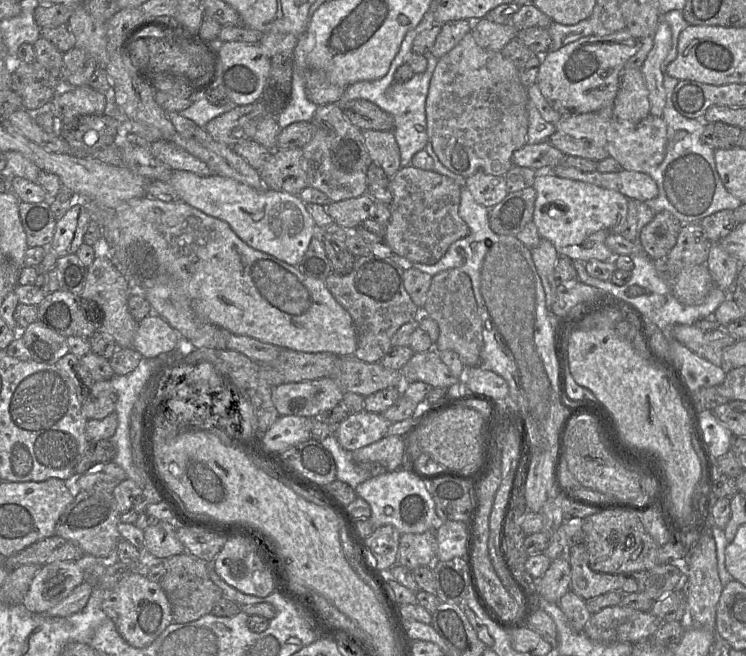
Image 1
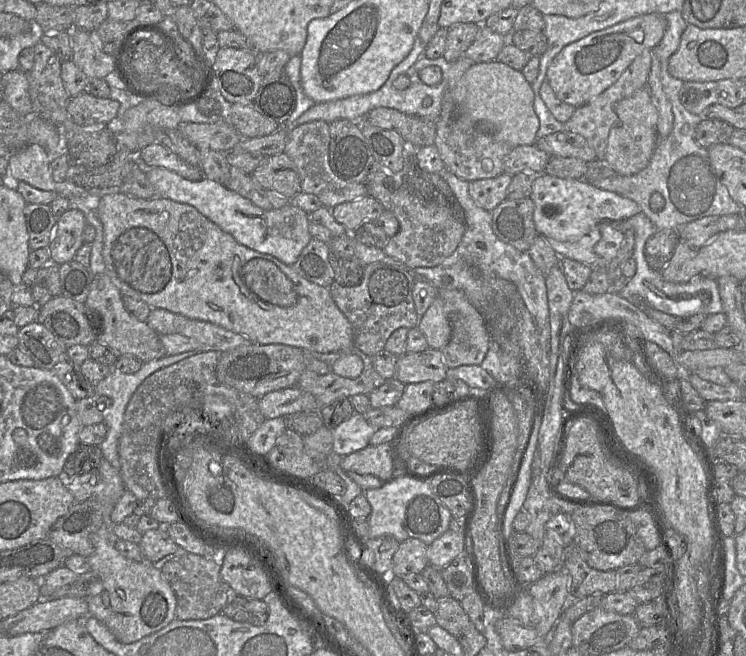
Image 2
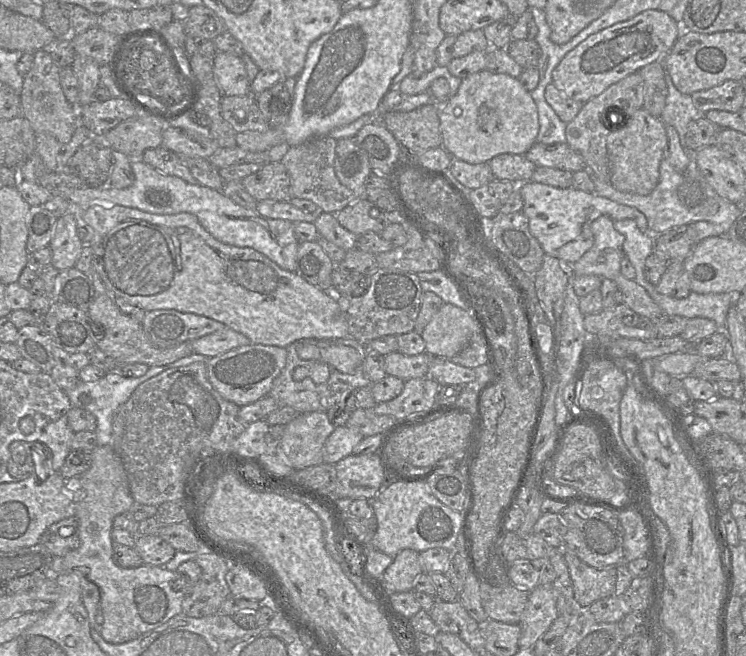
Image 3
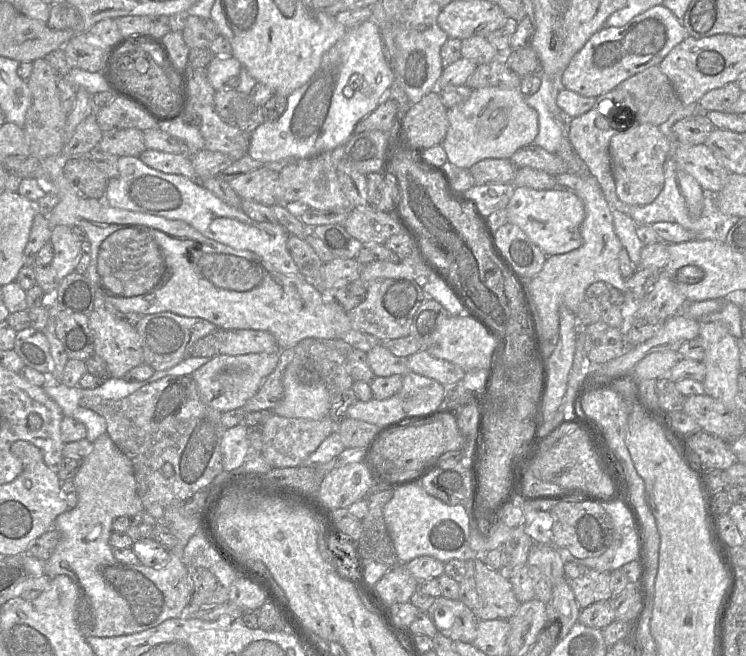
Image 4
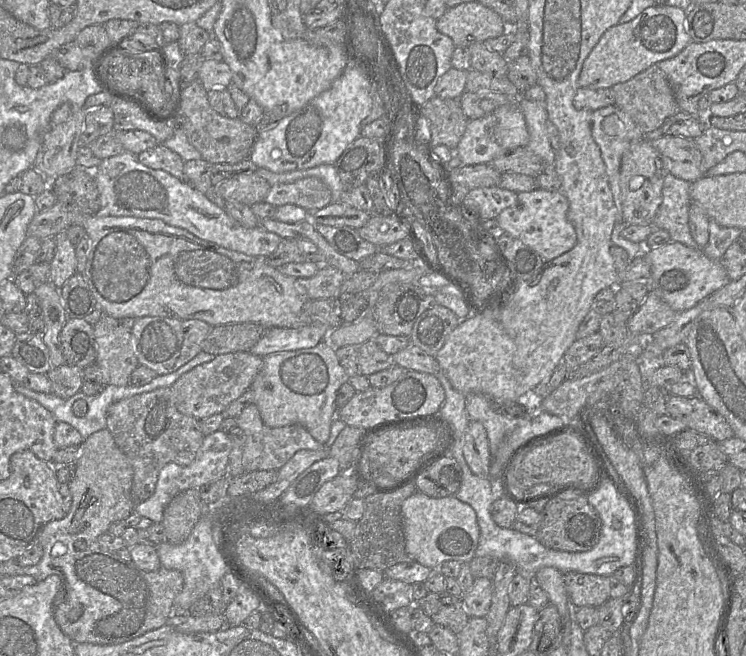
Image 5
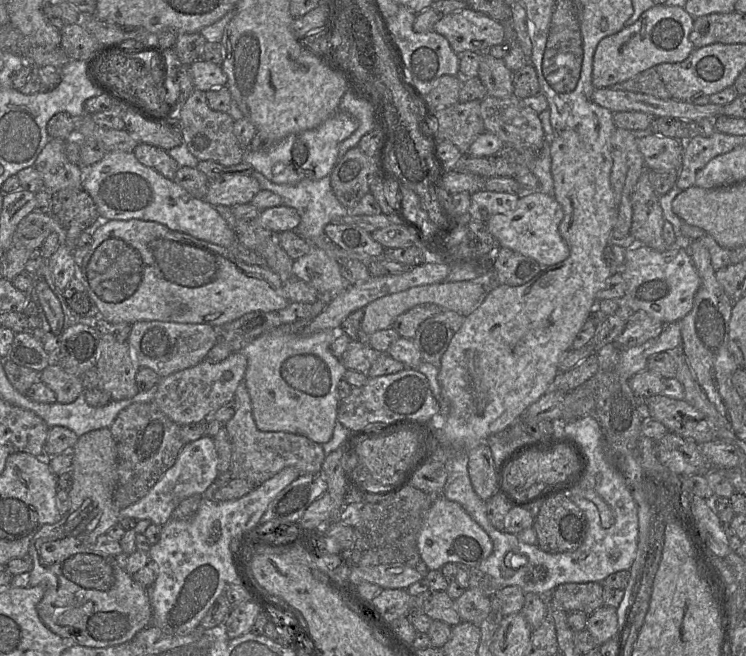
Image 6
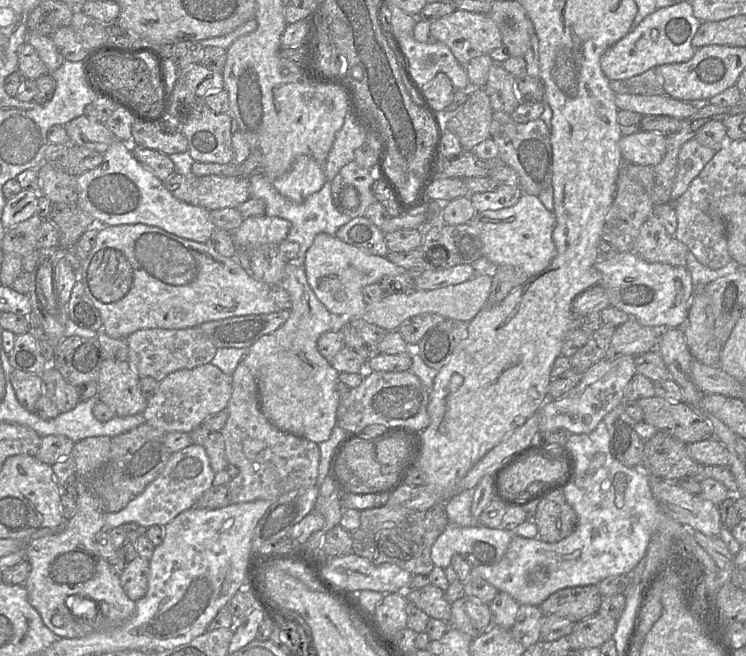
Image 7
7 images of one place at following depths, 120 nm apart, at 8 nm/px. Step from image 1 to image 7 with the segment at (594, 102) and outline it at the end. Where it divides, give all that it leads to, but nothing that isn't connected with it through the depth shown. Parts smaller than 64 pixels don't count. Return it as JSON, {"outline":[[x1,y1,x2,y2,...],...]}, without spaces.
{"outline":[[690,1,658,8,605,51,600,59,601,69,609,81,615,81,637,76,660,65,687,62,696,50,692,40,701,23,695,17]]}

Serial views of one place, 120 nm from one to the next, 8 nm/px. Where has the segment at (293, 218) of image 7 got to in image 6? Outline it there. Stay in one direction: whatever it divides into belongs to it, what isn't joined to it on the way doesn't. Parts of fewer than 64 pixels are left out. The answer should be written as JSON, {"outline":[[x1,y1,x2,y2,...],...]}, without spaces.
{"outline":[[253,171,253,177,259,182,262,190,274,192,283,199,283,205,297,210,301,221,293,231,306,241,325,234,326,225,333,223,334,219,340,219,349,214,349,209,340,203,332,190,330,175,321,179,305,178,293,185,274,183,258,171]]}

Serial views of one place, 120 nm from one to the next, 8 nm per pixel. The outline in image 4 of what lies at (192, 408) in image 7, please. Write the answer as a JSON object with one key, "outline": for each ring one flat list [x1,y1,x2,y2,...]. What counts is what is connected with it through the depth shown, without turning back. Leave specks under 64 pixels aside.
{"outline":[[250,353,245,355,217,354,193,374,201,399,210,407,224,413,242,408,260,388,279,362,279,353]]}

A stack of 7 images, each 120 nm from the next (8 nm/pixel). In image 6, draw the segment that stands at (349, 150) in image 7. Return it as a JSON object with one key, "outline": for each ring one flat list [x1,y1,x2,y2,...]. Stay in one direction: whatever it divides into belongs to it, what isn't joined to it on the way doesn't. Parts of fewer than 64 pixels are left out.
{"outline":[[347,91,341,100,339,111,348,112,359,120,359,127,356,131,339,145,338,156,340,159,349,149,358,146,361,138,374,130,375,127,370,105,366,101,354,97]]}

